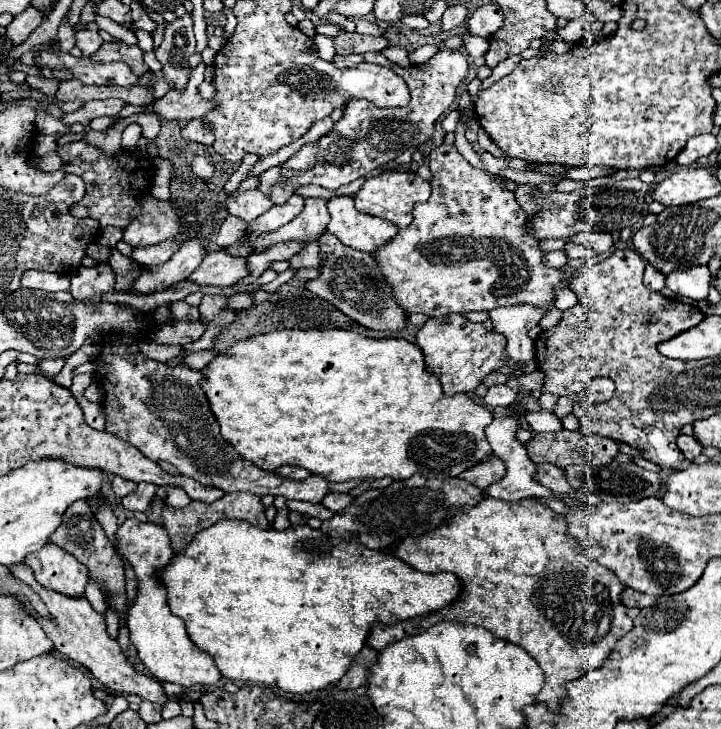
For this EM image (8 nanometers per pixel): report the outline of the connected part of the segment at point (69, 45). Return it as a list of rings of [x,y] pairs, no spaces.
[[[64,16],[58,28],[57,40],[59,48],[62,52],[70,53],[75,46],[76,38],[73,27],[67,24],[66,16]]]

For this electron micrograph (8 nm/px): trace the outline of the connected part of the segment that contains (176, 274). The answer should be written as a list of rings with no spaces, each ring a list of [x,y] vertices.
[[[200,238],[188,240],[182,248],[164,264],[144,268],[136,286],[132,286],[134,294],[152,294],[174,286],[176,282],[186,280],[204,260],[204,244]]]

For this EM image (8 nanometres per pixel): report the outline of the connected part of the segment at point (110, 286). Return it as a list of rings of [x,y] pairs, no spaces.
[[[98,262],[92,268],[80,268],[78,272],[72,272],[70,280],[70,294],[76,300],[98,306],[102,294],[114,290],[116,274],[112,274],[112,266],[108,262]]]

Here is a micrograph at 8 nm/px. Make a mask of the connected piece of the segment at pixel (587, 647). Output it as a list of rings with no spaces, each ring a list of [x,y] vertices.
[[[484,496],[476,506],[464,506],[456,510],[458,512],[452,516],[450,524],[442,524],[440,528],[420,538],[402,540],[400,558],[420,572],[454,572],[464,584],[460,598],[448,608],[442,608],[430,616],[422,616],[420,624],[414,624],[412,628],[404,628],[404,622],[394,626],[374,624],[366,644],[382,652],[384,646],[402,640],[404,630],[418,634],[438,622],[482,626],[494,636],[522,646],[540,664],[546,674],[546,686],[538,694],[538,702],[546,704],[552,712],[560,712],[558,706],[566,698],[566,682],[600,668],[606,656],[612,654],[612,646],[616,646],[618,638],[632,630],[634,622],[626,614],[628,608],[620,602],[620,594],[626,586],[620,586],[620,578],[616,578],[612,570],[596,562],[604,550],[600,550],[600,546],[580,546],[568,534],[568,524],[564,518],[560,518],[560,514],[556,514],[538,498],[502,502],[498,498]]]

